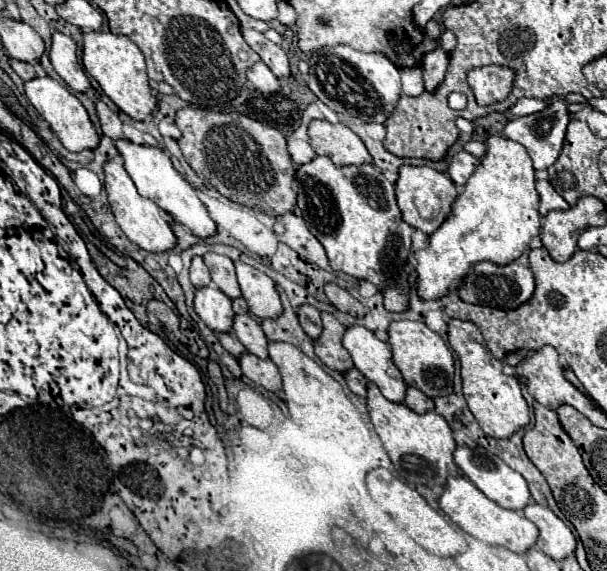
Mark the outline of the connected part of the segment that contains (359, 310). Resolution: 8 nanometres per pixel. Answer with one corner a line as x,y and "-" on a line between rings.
326,284
324,292
326,292
330,304
334,304
340,312
348,312
348,314
352,314
356,318
362,318
366,314
366,308
348,290
344,290
344,288
336,286
336,284

